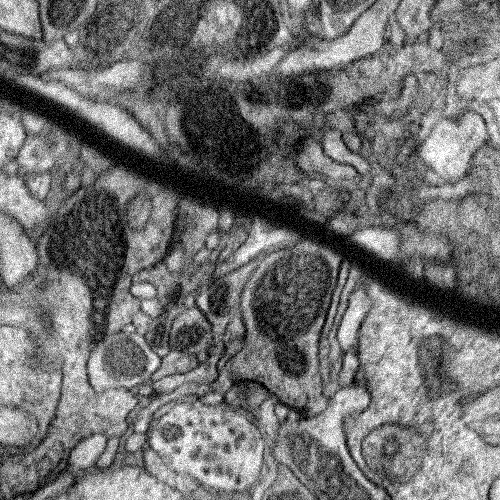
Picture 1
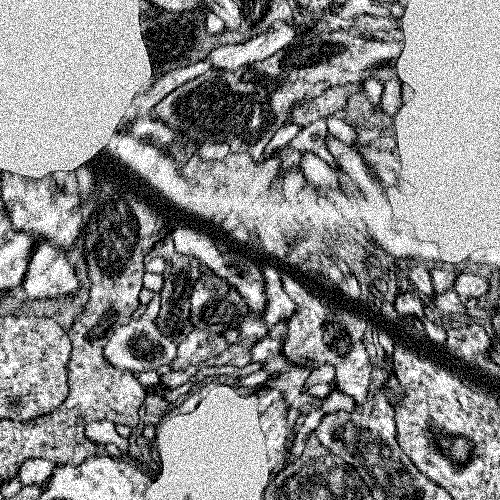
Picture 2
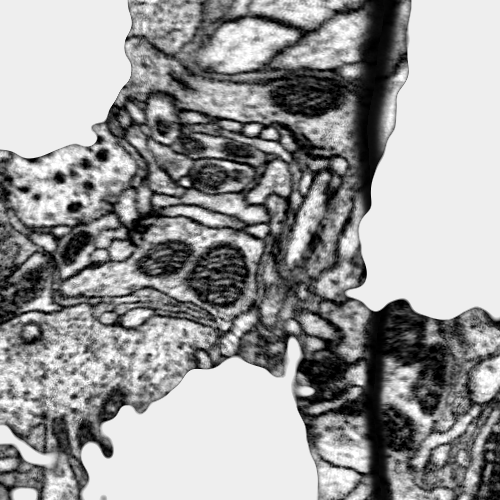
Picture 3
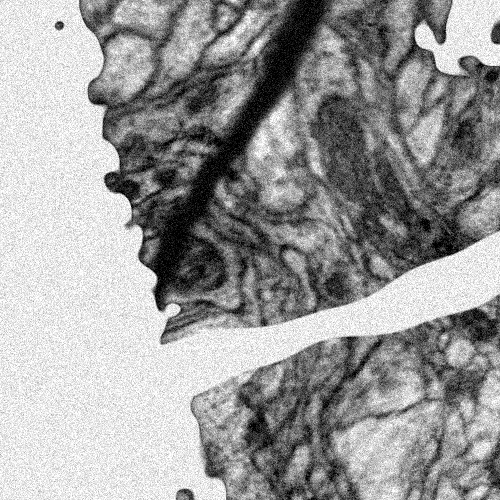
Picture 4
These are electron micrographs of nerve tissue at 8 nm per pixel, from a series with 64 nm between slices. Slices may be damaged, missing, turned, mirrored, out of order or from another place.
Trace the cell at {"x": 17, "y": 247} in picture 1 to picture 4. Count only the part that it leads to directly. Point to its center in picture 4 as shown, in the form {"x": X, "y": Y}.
{"x": 127, "y": 65}

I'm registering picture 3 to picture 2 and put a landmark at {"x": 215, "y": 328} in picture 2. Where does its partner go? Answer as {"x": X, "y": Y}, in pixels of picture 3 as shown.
{"x": 191, "y": 172}

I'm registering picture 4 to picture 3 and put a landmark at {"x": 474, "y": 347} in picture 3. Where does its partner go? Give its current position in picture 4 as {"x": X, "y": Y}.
{"x": 450, "y": 199}

